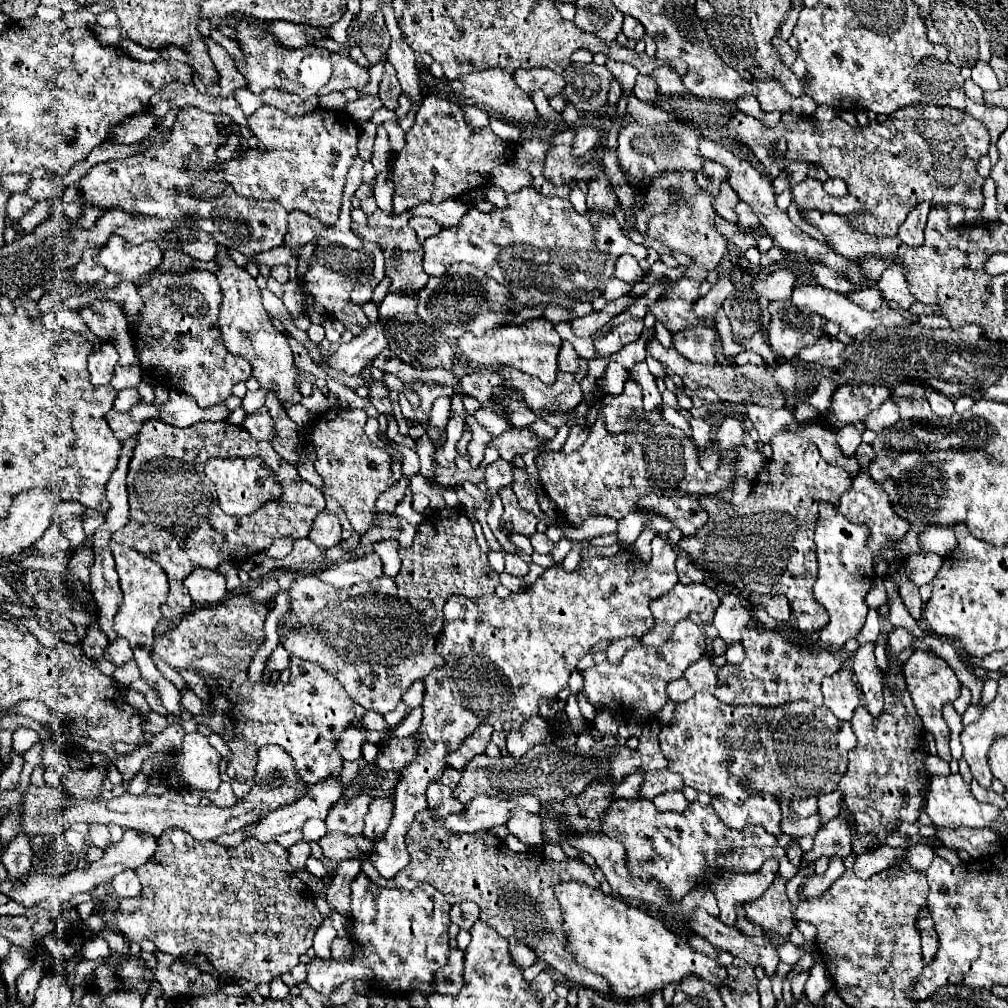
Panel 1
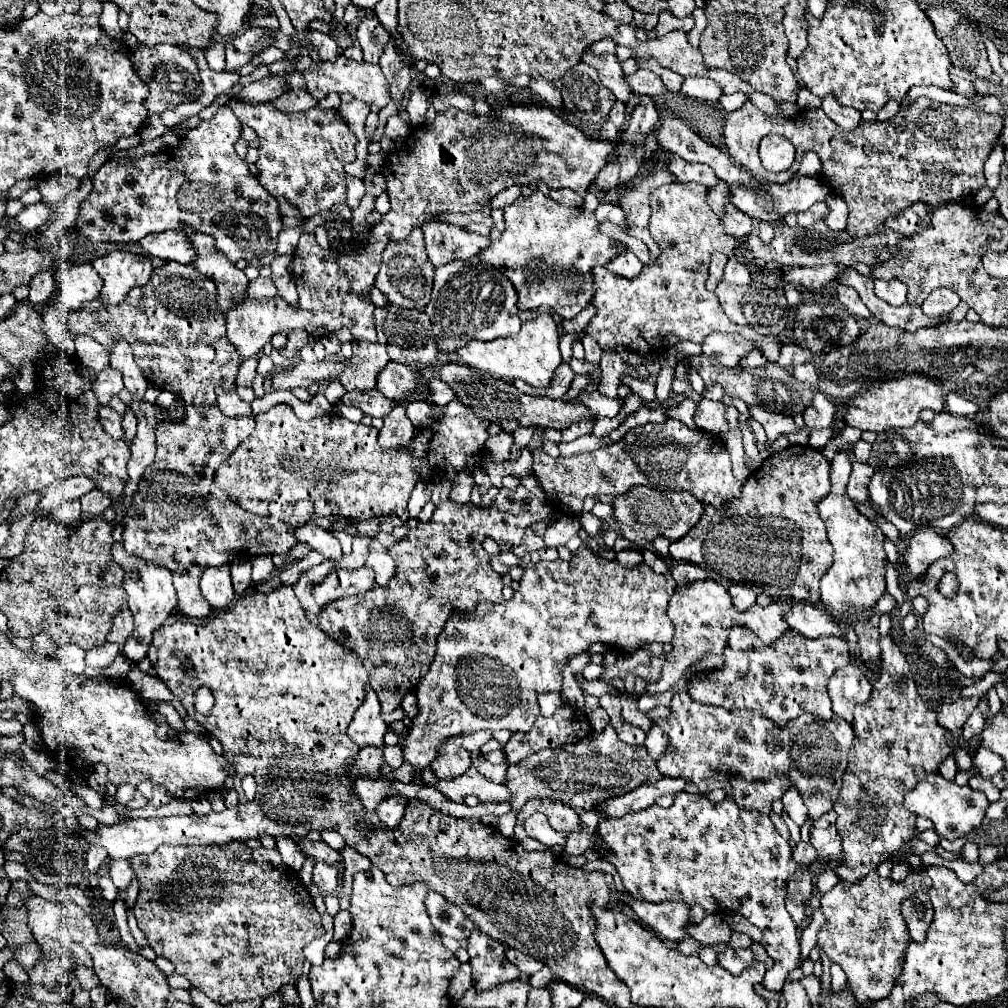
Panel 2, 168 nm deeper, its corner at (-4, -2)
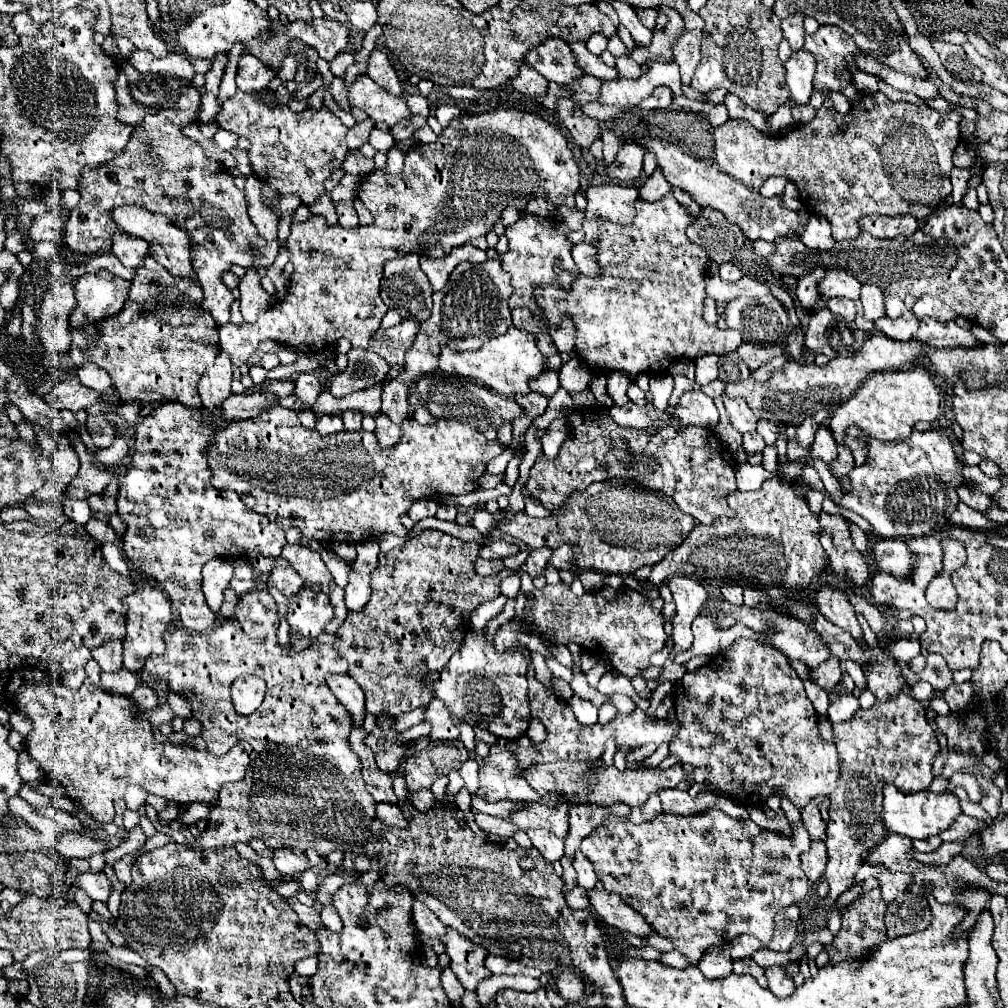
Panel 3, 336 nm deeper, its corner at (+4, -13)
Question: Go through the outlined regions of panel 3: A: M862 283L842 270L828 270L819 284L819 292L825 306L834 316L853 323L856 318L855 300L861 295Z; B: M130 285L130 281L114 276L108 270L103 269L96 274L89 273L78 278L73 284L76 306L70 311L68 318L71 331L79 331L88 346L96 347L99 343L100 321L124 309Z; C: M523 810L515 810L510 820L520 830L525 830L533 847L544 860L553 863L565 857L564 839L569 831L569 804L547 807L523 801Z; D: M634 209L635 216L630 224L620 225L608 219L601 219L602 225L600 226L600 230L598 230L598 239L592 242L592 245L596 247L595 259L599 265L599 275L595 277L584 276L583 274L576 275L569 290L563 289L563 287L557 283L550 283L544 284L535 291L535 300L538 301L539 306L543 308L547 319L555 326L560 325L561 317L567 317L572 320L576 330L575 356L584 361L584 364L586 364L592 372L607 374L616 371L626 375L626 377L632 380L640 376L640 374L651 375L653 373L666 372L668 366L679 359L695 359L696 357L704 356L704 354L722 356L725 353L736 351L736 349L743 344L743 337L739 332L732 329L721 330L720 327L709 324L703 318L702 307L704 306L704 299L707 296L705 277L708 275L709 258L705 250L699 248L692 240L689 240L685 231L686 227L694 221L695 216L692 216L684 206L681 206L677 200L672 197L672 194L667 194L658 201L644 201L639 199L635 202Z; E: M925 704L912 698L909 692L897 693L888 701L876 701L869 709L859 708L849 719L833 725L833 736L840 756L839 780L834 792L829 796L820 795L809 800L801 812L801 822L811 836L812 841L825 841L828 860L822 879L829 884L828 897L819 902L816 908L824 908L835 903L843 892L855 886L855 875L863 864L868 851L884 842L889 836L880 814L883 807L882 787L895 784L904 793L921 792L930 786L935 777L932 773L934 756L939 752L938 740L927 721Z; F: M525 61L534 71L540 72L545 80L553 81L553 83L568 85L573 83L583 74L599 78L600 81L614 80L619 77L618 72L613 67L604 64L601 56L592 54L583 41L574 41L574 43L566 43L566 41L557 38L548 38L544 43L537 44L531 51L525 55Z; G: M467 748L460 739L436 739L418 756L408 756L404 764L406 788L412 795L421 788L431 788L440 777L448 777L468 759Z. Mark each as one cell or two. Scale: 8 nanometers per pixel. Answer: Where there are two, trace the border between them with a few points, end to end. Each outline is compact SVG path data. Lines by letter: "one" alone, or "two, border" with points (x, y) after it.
A: two, border (824, 300), (831, 297), (848, 297), (853, 301)
B: one
C: two, border (526, 831), (530, 828), (542, 827), (563, 839)
D: one
E: two, border (829, 796), (830, 804), (824, 836), (825, 840)
F: two, border (568, 43), (567, 46), (575, 59), (575, 63), (583, 73)
G: one

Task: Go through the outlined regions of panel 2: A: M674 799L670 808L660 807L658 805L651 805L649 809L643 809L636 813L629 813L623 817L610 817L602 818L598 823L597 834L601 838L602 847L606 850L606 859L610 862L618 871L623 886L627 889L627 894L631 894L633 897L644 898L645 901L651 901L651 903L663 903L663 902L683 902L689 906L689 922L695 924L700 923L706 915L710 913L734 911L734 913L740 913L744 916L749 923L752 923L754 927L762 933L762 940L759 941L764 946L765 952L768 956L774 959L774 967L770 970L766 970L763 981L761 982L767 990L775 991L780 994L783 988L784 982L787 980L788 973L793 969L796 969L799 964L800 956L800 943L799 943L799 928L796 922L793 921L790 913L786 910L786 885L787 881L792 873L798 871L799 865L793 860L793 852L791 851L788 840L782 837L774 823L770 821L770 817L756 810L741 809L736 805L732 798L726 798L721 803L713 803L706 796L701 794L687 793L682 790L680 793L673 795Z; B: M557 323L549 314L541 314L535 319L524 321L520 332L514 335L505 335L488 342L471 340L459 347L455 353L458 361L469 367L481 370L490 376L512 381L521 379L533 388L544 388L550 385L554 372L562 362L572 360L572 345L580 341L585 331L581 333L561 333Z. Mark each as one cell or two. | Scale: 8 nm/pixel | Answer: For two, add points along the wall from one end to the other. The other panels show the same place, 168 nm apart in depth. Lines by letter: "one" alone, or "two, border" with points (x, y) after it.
A: one
B: two, border (561, 333), (558, 337), (558, 348), (563, 361)

